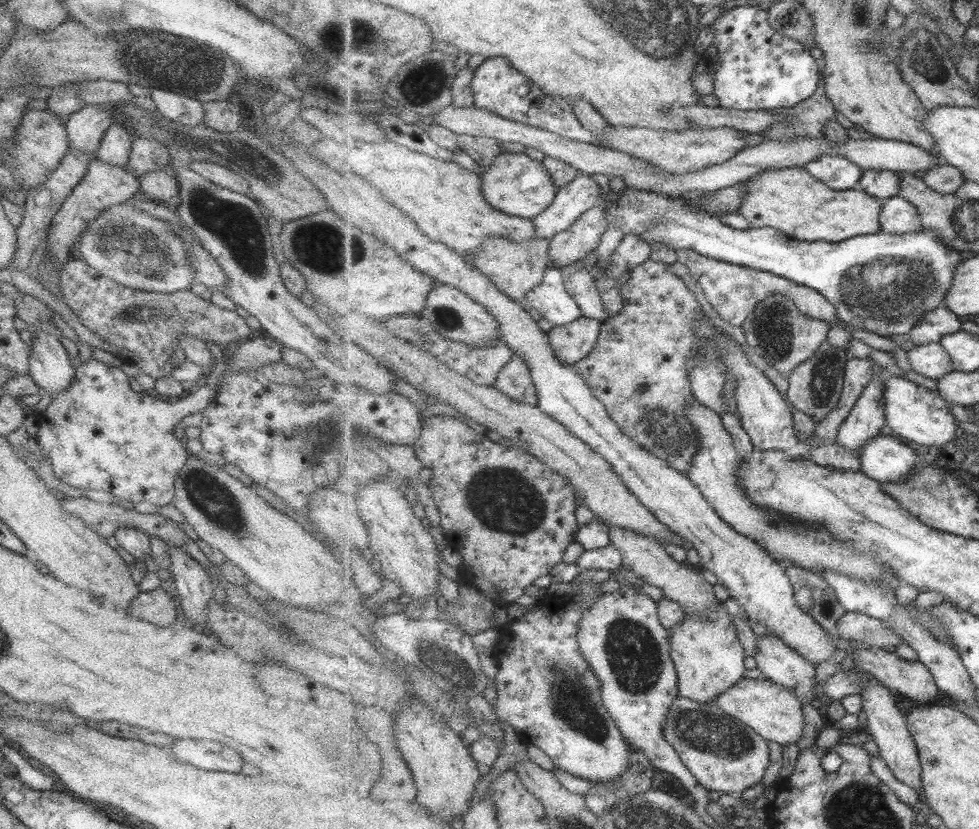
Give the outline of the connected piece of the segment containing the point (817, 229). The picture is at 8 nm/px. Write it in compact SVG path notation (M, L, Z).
M794 166L782 169L769 169L752 179L746 180L746 193L738 214L743 216L750 226L771 227L784 232L787 236L800 241L819 240L832 243L843 242L859 235L875 234L882 230L881 214L883 202L878 197L858 188L836 191L821 180L817 180L806 167Z

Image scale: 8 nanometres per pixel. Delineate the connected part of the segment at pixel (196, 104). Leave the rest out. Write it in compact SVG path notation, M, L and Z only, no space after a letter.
M148 87L148 97L166 119L189 126L202 122L204 110L200 100L159 87Z

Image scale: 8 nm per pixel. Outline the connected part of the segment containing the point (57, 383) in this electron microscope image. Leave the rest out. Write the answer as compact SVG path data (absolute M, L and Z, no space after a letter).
M40 322L31 328L31 333L34 337L31 340L28 375L39 389L53 398L69 388L74 377L74 366L59 343L61 333L51 322Z

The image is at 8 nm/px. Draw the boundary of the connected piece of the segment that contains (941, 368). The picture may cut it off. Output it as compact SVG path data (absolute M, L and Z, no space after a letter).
M939 342L913 346L906 355L914 372L935 381L956 370L951 355Z

